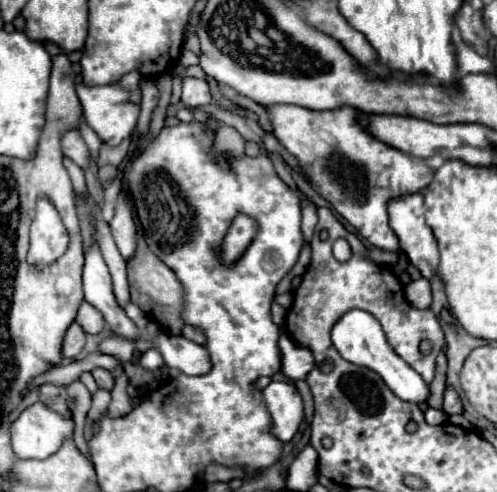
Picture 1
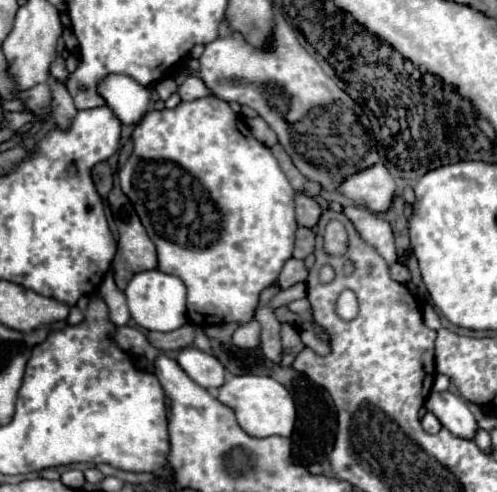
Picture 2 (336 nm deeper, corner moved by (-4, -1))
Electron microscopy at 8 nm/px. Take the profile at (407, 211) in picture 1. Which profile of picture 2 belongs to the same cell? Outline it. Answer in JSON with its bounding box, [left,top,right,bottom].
[342,163,396,213]

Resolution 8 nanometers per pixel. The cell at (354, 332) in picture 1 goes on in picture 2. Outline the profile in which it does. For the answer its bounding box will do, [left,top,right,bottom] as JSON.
[426,391,478,439]

